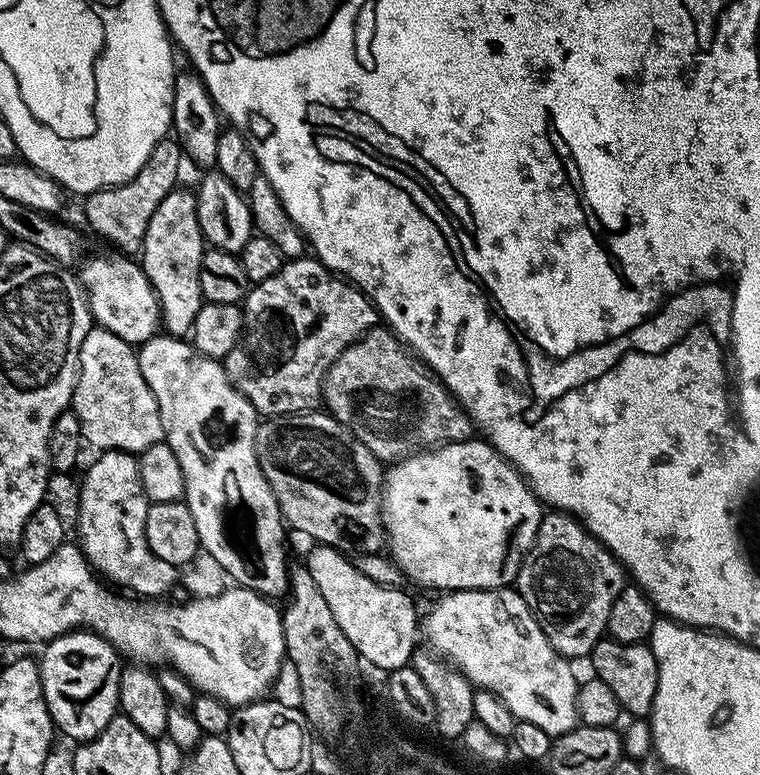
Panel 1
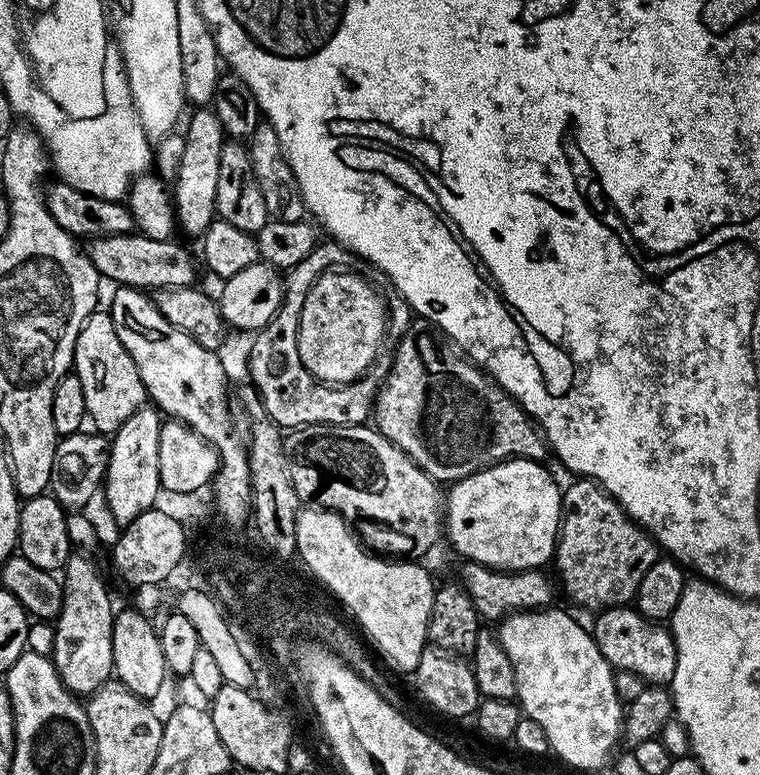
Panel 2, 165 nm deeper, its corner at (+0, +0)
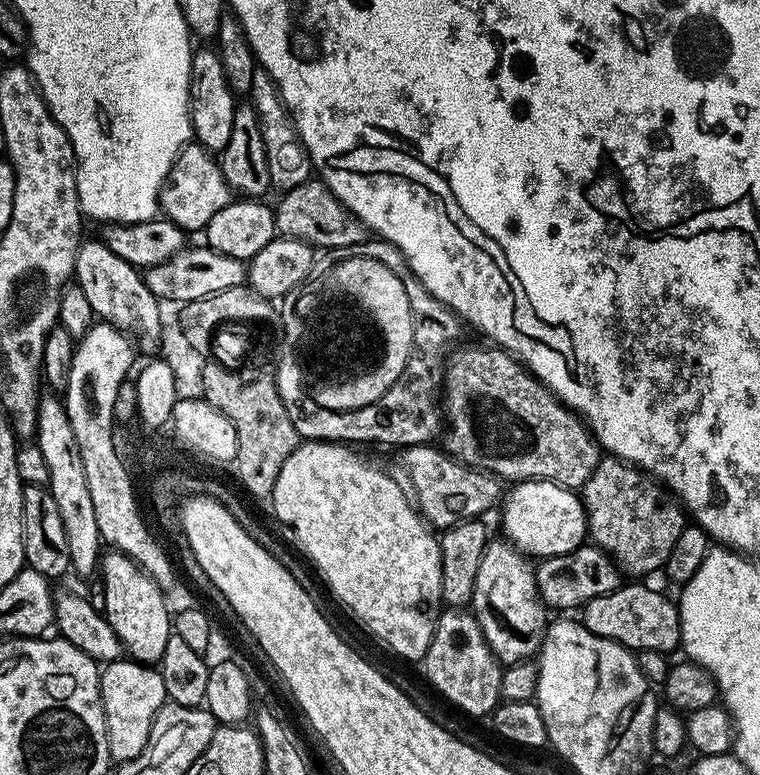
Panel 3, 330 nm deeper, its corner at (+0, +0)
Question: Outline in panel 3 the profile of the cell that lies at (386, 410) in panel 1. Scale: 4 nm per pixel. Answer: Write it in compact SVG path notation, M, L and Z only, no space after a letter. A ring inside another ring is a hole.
M456 346L449 351L446 357L446 363L442 369L442 416L446 421L446 431L443 433L442 443L443 451L449 456L453 456L458 462L468 464L472 468L480 468L483 472L490 472L501 481L519 482L521 480L549 480L563 488L573 490L583 489L585 482L594 474L598 462L602 459L602 449L597 442L588 425L572 411L566 407L561 400L548 389L545 384L534 373L528 371L516 357L511 356L499 346L487 346L488 348L460 348Z

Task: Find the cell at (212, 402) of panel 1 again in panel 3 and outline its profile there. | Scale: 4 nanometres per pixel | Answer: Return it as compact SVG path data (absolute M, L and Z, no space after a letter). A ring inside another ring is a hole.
M100 238L85 239L76 255L75 283L86 294L93 313L101 321L127 330L146 351L152 352L161 347L162 329L159 322L159 300L144 283L144 277L138 268L114 254Z

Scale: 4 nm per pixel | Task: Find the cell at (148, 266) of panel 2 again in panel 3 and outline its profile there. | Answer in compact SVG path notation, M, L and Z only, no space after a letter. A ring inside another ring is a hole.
M185 246L168 261L147 269L143 277L144 283L155 294L157 300L176 299L179 304L185 305L192 300L201 300L218 294L222 290L241 287L246 280L246 264L238 258L218 254L207 246L201 248Z

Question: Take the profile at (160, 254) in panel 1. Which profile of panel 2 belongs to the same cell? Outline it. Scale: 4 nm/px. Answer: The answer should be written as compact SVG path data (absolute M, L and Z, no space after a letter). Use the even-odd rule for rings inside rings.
M200 106L188 120L188 132L183 133L182 162L171 185L172 206L176 210L179 231L188 236L203 237L204 231L217 219L218 162L222 162L222 146L226 139L222 122L211 106Z

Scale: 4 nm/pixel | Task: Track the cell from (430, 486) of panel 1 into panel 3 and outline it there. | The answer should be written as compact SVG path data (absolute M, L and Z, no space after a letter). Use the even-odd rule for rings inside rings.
M521 480L515 485L512 493L502 500L504 508L504 532L508 543L532 558L557 556L580 547L588 536L588 515L584 513L583 499L573 489L563 488L549 480Z

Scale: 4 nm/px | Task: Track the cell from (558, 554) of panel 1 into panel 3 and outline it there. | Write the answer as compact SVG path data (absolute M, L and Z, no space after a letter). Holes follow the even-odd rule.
M605 455L600 459L594 474L590 474L584 484L582 499L584 513L588 515L588 536L591 543L608 553L620 567L621 573L628 578L648 578L644 576L651 572L659 573L666 558L670 558L670 550L674 550L674 542L678 542L678 534L682 534L686 527L686 512L680 501L660 481L634 464L617 460L615 456Z

